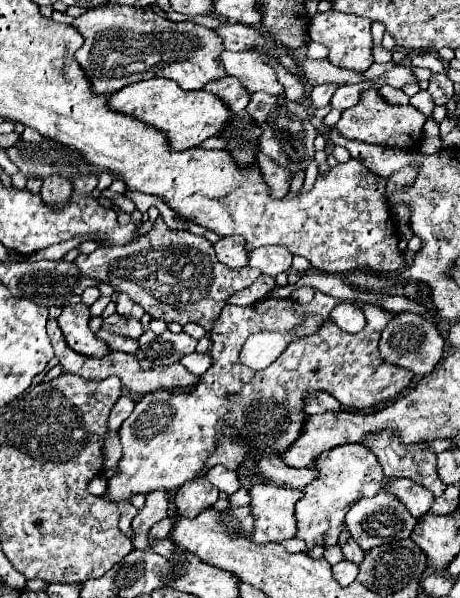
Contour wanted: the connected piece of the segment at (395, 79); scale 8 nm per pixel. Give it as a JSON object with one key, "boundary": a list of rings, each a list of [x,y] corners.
{"boundary":[[[395,66],[375,80],[375,88],[381,88],[383,84],[389,84],[393,88],[403,88],[403,86],[413,84],[413,82],[417,82],[417,78],[409,66]]]}

